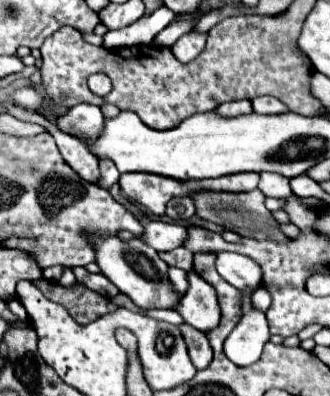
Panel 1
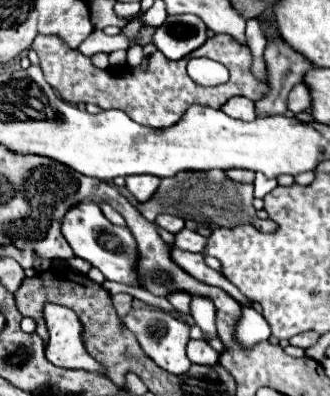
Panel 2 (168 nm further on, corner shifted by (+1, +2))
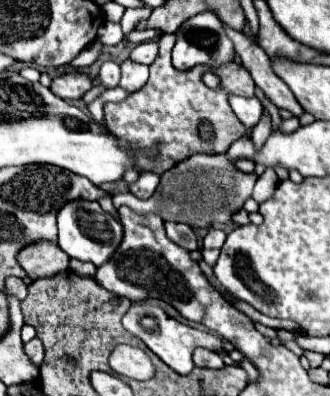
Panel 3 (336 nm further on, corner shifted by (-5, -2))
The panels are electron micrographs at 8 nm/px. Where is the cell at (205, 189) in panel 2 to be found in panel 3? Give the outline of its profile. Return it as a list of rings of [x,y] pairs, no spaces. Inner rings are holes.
[[[191,155],[189,159],[181,161],[173,169],[165,171],[161,175],[161,183],[157,191],[149,199],[137,199],[131,193],[119,193],[113,195],[113,205],[119,209],[119,205],[127,205],[135,213],[147,215],[157,213],[163,217],[163,221],[177,221],[187,223],[193,229],[207,229],[215,227],[217,223],[225,225],[231,221],[231,217],[243,207],[243,203],[251,197],[253,185],[257,175],[243,175],[235,169],[235,165],[227,163],[221,155]]]

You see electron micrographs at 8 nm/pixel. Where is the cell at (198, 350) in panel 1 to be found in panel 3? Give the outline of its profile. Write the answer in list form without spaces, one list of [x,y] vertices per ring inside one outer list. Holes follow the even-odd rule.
[[[195,349],[193,363],[197,367],[207,367],[207,369],[221,369],[221,367],[225,367],[223,359],[215,351],[209,351],[209,349]]]

